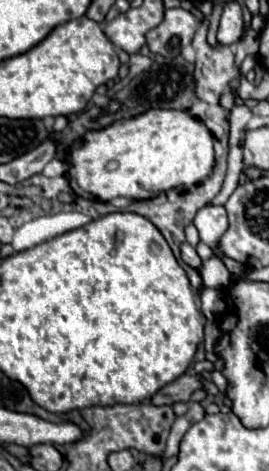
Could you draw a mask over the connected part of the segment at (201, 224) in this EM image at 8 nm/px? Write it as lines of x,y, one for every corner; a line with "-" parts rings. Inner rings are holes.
214,204
202,206
194,216
194,226
200,232
200,240
214,248
216,242
220,240
220,236
224,234
224,230
228,228
226,208
224,206
214,206

